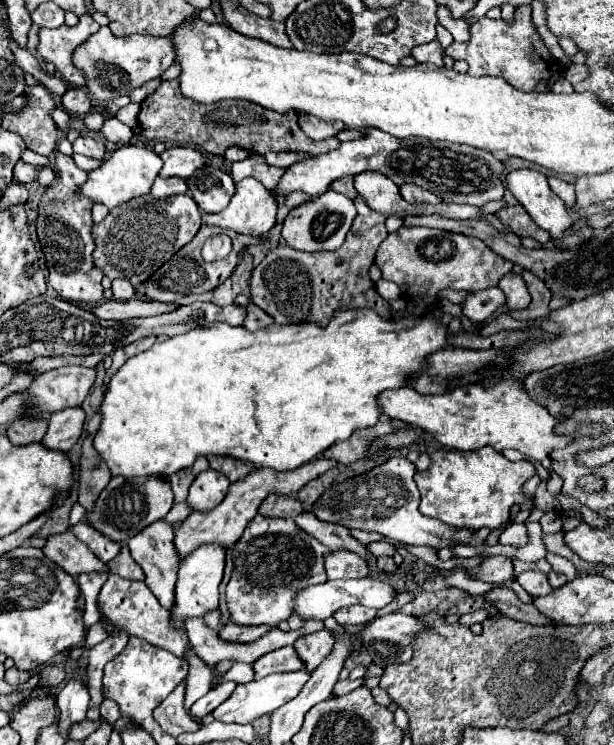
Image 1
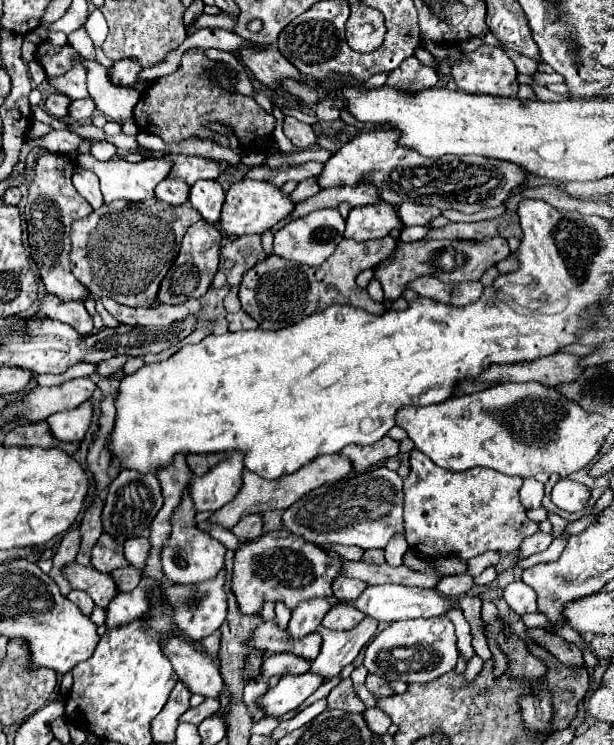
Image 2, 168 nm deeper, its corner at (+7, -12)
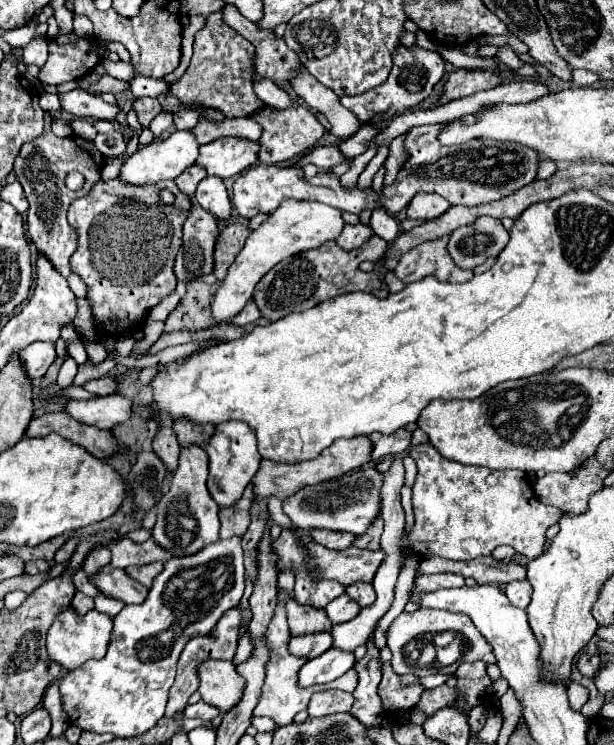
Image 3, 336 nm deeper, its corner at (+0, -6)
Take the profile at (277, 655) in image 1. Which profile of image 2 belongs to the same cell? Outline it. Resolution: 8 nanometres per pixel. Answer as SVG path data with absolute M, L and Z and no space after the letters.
M271 654L261 664L261 676L267 680L273 676L287 676L287 674L305 674L309 672L311 664L293 654Z

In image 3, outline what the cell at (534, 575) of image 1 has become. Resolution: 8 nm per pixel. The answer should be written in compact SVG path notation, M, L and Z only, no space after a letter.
M520 580L520 582L510 582L506 584L504 594L508 596L508 600L512 602L512 606L516 608L526 608L532 596L532 586L528 580Z

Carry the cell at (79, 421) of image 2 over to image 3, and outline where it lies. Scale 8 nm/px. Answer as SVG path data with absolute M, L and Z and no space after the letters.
M122 394L90 400L70 400L66 404L66 412L82 424L110 430L132 416L132 400Z

